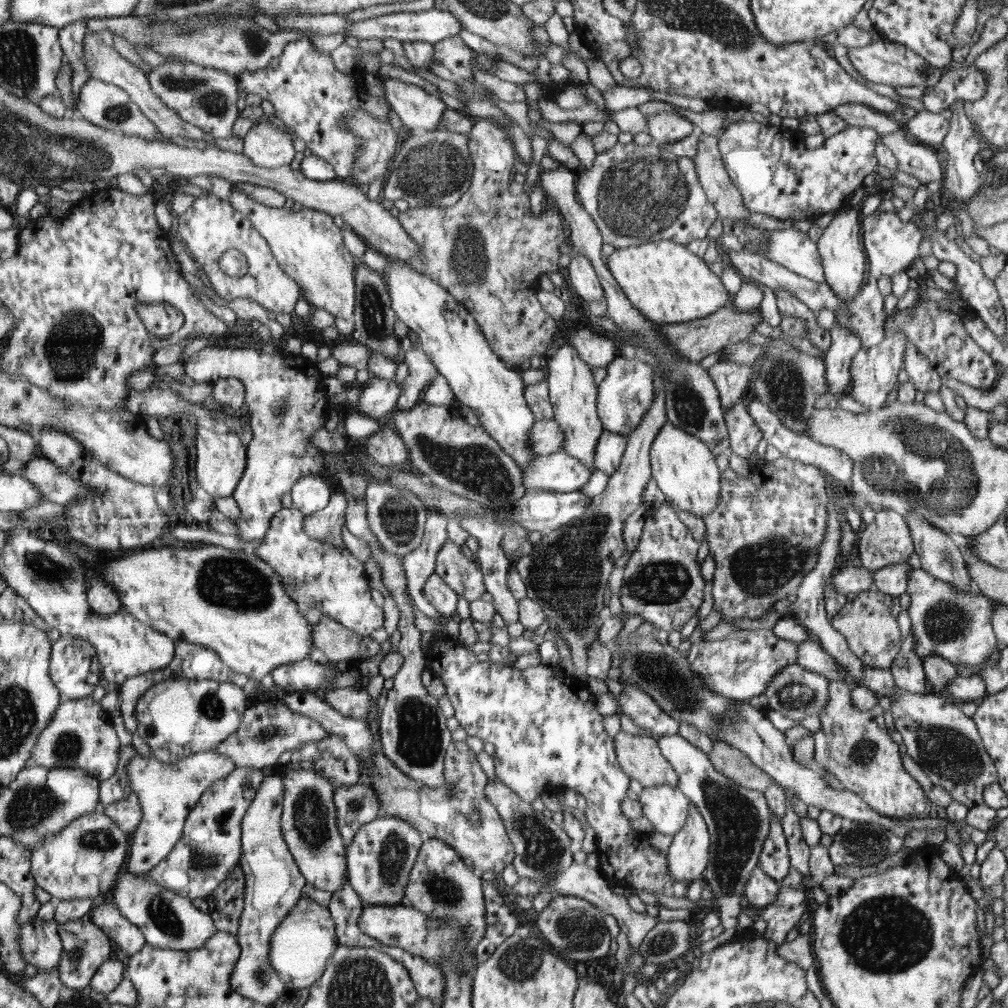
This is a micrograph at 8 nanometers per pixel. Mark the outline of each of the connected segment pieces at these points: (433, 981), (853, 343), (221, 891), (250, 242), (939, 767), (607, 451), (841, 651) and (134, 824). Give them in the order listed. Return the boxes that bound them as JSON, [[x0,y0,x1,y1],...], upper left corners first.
[[398,952,445,1007],[824,324,862,398],[205,865,245,935],[177,193,302,314],[888,686,999,809],[595,432,627,477],[773,496,864,683],[100,792,143,834]]

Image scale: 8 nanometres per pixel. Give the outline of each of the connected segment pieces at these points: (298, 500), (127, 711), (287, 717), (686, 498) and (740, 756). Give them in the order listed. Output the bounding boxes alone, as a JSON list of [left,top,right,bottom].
[[292,476,337,515],[118,672,161,734],[213,702,330,769],[651,422,721,519],[707,742,774,793]]

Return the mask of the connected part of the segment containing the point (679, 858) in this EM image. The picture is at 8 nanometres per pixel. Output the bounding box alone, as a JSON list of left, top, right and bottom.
[667,803,711,882]

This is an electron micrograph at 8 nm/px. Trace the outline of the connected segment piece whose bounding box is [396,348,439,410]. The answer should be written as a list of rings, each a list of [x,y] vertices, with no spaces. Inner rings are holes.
[[[422,348],[402,352],[401,360],[408,365],[409,374],[403,380],[402,393],[396,406],[398,409],[408,410],[420,402],[422,393],[436,380],[439,370]]]

